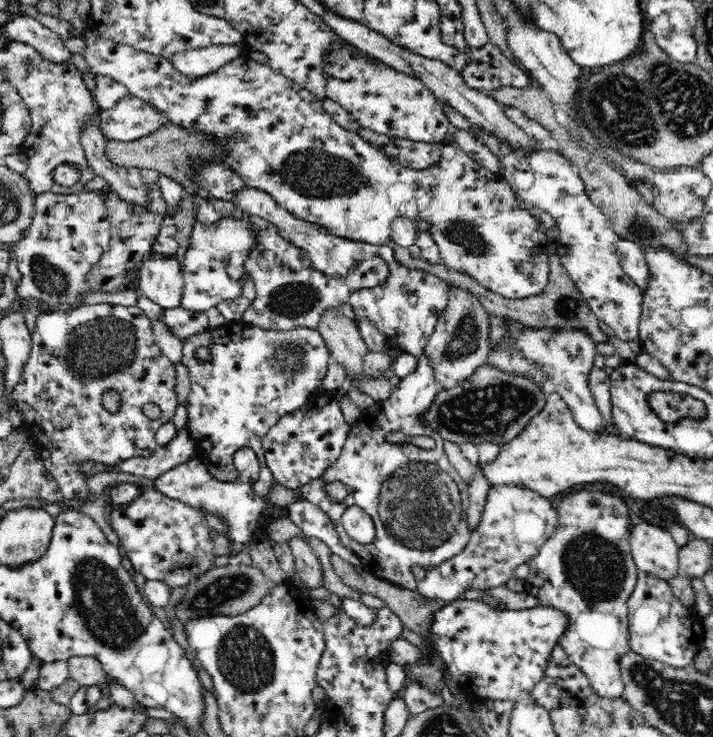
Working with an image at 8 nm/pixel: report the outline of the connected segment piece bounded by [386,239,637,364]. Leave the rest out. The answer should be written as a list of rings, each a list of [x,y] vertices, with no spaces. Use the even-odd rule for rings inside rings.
[[[391,239],[386,242],[386,245],[393,249],[396,261],[398,261],[401,266],[406,266],[406,268],[410,269],[424,270],[429,274],[434,274],[434,276],[445,280],[450,286],[454,286],[458,289],[462,289],[462,291],[466,291],[466,293],[470,293],[470,295],[478,298],[478,302],[484,304],[484,311],[488,311],[489,314],[499,317],[508,317],[532,328],[548,327],[550,329],[584,329],[586,333],[590,333],[590,337],[594,339],[594,342],[608,340],[616,348],[616,354],[619,355],[624,363],[635,364],[637,361],[637,354],[633,352],[628,342],[618,340],[615,335],[608,337],[600,330],[600,327],[598,327],[599,320],[597,319],[597,316],[588,307],[588,303],[586,303],[584,296],[579,292],[574,281],[570,279],[570,276],[563,269],[562,264],[560,263],[560,256],[557,254],[557,248],[559,245],[555,242],[549,242],[547,246],[550,270],[548,284],[546,284],[542,294],[539,296],[529,297],[528,299],[503,298],[500,294],[495,294],[494,292],[481,287],[481,284],[478,284],[476,280],[470,278],[470,276],[461,274],[457,271],[450,272],[450,270],[446,270],[442,264],[429,264],[423,257],[412,258],[412,254],[410,254],[408,248],[398,245]]]

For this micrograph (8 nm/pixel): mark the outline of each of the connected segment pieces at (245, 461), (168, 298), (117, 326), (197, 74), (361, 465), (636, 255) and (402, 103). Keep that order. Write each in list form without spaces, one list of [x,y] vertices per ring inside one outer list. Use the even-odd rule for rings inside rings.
[[[248,447],[240,448],[233,454],[233,465],[237,471],[236,478],[232,481],[220,481],[216,480],[208,472],[206,465],[194,456],[190,460],[186,460],[184,464],[178,464],[178,466],[168,469],[164,474],[155,478],[153,483],[155,488],[168,499],[183,503],[192,510],[206,510],[215,517],[222,518],[228,526],[224,536],[228,536],[232,540],[230,556],[236,558],[240,552],[248,552],[248,546],[254,540],[254,530],[264,530],[262,514],[265,514],[265,504],[264,499],[258,496],[252,488],[252,484],[259,478],[262,467],[256,451]]]
[[[148,253],[141,263],[136,278],[136,290],[162,309],[181,307],[184,294],[181,263],[175,256]]]
[[[102,302],[94,305],[73,306],[71,309],[54,309],[53,311],[42,310],[36,317],[35,328],[31,334],[32,348],[29,352],[28,361],[22,366],[21,380],[13,385],[11,392],[12,402],[16,402],[19,410],[22,410],[24,426],[32,426],[44,432],[28,432],[28,441],[32,442],[33,447],[38,453],[41,463],[47,470],[53,480],[57,482],[63,498],[68,503],[83,502],[88,500],[89,490],[86,487],[86,481],[90,476],[84,476],[79,470],[79,462],[92,460],[98,463],[104,463],[106,469],[110,469],[119,462],[132,457],[150,458],[156,452],[157,442],[155,441],[156,433],[163,424],[168,423],[174,416],[174,410],[178,406],[177,394],[175,393],[176,368],[169,358],[161,351],[161,348],[155,343],[154,335],[152,335],[152,325],[150,319],[137,306],[111,304],[111,302]],[[106,390],[116,390],[120,394],[120,408],[115,413],[110,413],[102,405],[102,394]],[[147,402],[154,402],[161,409],[158,419],[150,419],[144,415],[142,406]]]
[[[236,44],[210,45],[206,48],[177,50],[168,59],[186,79],[196,80],[216,72],[228,61],[245,54],[246,50]]]
[[[424,352],[417,357],[417,362],[416,371],[393,387],[388,400],[377,401],[361,411],[336,462],[326,468],[320,478],[301,486],[298,493],[299,498],[318,506],[334,523],[342,542],[360,558],[362,570],[411,591],[416,591],[417,586],[412,573],[414,564],[423,566],[428,572],[460,554],[471,535],[464,516],[468,508],[467,484],[445,455],[445,440],[422,420],[440,387],[433,379],[433,369]],[[390,432],[436,438],[436,448],[424,450],[412,443],[389,443],[386,436]],[[331,482],[341,482],[346,487],[348,494],[342,502],[334,502],[326,496],[324,485]],[[350,506],[358,506],[372,516],[376,536],[370,544],[352,540],[343,528],[341,517]]]
[[[620,238],[616,241],[616,247],[624,273],[628,274],[632,280],[636,281],[636,284],[639,284],[639,288],[644,290],[649,273],[643,249],[634,241]]]
[[[344,40],[333,41],[321,57],[321,74],[325,78],[325,96],[341,104],[362,128],[370,128],[378,134],[396,139],[408,139],[421,143],[444,143],[450,137],[452,124],[446,116],[445,106],[431,89],[418,77],[394,70],[382,61],[372,59]]]

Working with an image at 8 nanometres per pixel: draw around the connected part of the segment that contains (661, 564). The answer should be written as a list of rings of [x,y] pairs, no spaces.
[[[646,521],[638,522],[629,532],[632,557],[637,569],[666,582],[678,572],[678,544],[668,529]]]

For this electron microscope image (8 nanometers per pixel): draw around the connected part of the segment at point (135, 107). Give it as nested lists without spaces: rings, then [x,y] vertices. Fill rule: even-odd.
[[[126,96],[106,111],[100,110],[97,115],[99,129],[109,141],[131,141],[148,136],[168,124],[165,114],[148,106],[136,96]]]

